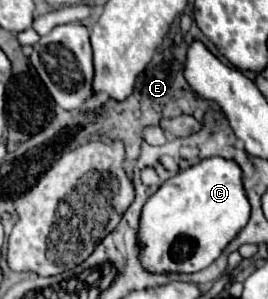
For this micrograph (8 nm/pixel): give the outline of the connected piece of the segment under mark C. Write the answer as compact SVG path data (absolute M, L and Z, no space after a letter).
M209 157L201 163L177 173L167 179L159 191L145 203L139 223L139 243L141 243L141 263L145 269L155 273L195 273L209 267L229 241L247 225L251 215L251 205L243 189L243 171L233 159Z

